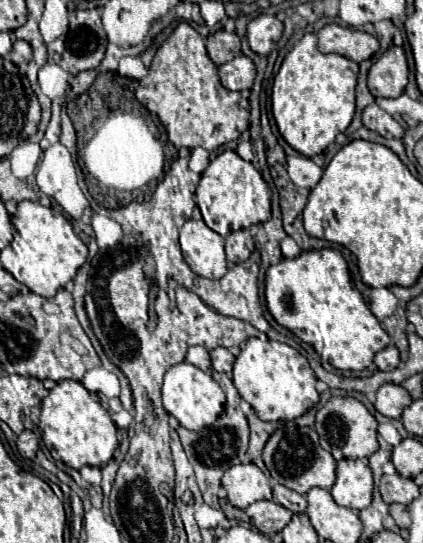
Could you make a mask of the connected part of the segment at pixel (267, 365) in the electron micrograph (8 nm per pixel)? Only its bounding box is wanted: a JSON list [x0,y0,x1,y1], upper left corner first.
[234,338,318,422]

